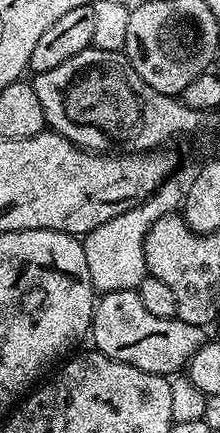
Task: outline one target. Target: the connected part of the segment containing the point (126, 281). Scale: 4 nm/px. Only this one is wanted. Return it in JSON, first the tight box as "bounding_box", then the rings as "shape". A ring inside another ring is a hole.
{"bounding_box":[82,180,185,295],"shape":[[[168,180],[158,191],[139,205],[129,208],[121,216],[113,216],[113,220],[105,220],[97,228],[93,228],[82,239],[85,252],[85,264],[89,264],[89,280],[100,295],[118,290],[134,290],[143,278],[148,277],[145,264],[145,236],[149,228],[163,214],[174,214],[180,209],[185,190],[175,180]]]}

